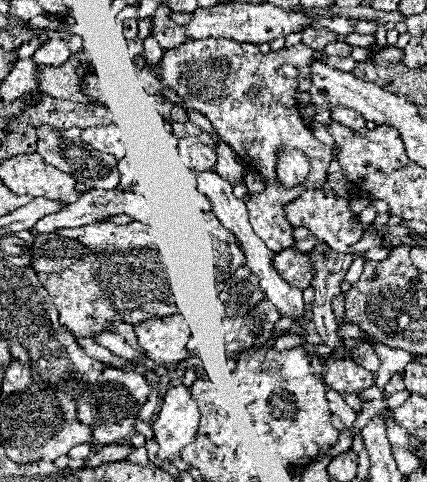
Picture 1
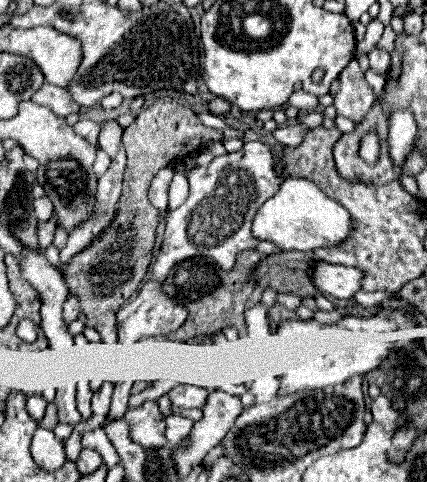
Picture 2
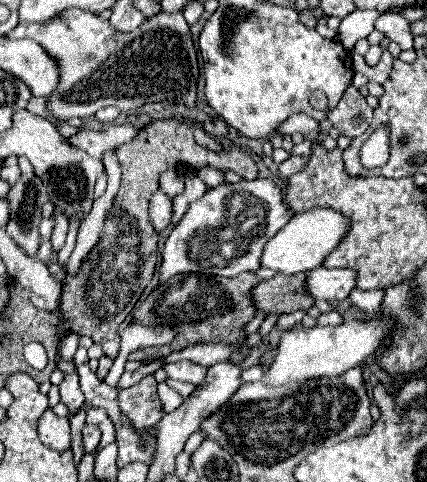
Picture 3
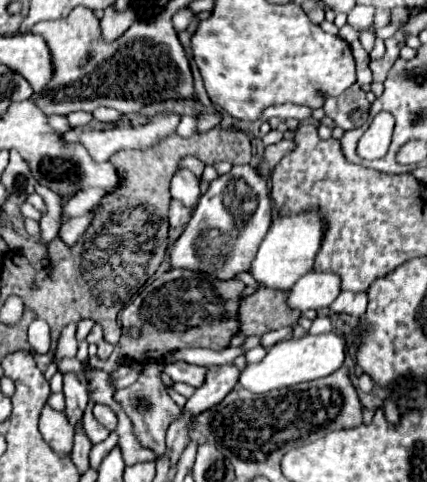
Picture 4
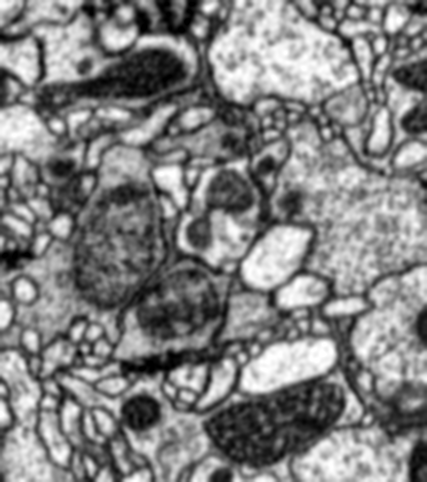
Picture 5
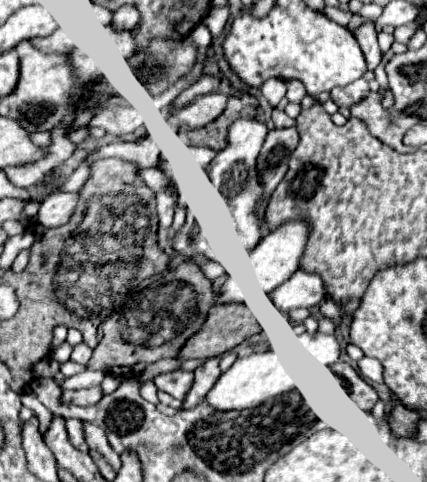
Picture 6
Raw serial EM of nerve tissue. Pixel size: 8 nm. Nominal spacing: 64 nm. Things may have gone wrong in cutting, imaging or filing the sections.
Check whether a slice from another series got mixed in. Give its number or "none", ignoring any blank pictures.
1

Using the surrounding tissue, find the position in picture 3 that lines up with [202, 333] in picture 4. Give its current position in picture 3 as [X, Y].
[206, 326]

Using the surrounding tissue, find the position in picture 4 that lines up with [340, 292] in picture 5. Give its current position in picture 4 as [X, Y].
[338, 290]

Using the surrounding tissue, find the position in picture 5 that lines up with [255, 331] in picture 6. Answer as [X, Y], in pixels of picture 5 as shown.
[264, 323]

